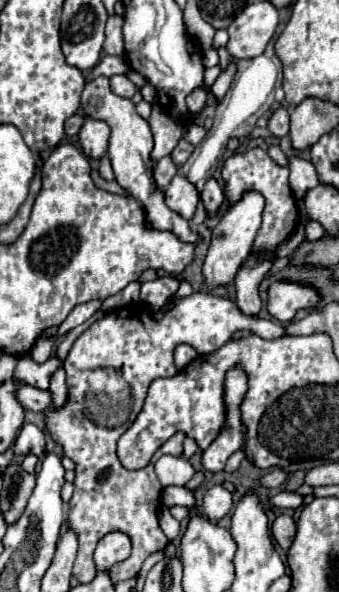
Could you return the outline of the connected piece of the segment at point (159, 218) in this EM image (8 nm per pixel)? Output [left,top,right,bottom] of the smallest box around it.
[81,75,199,243]

